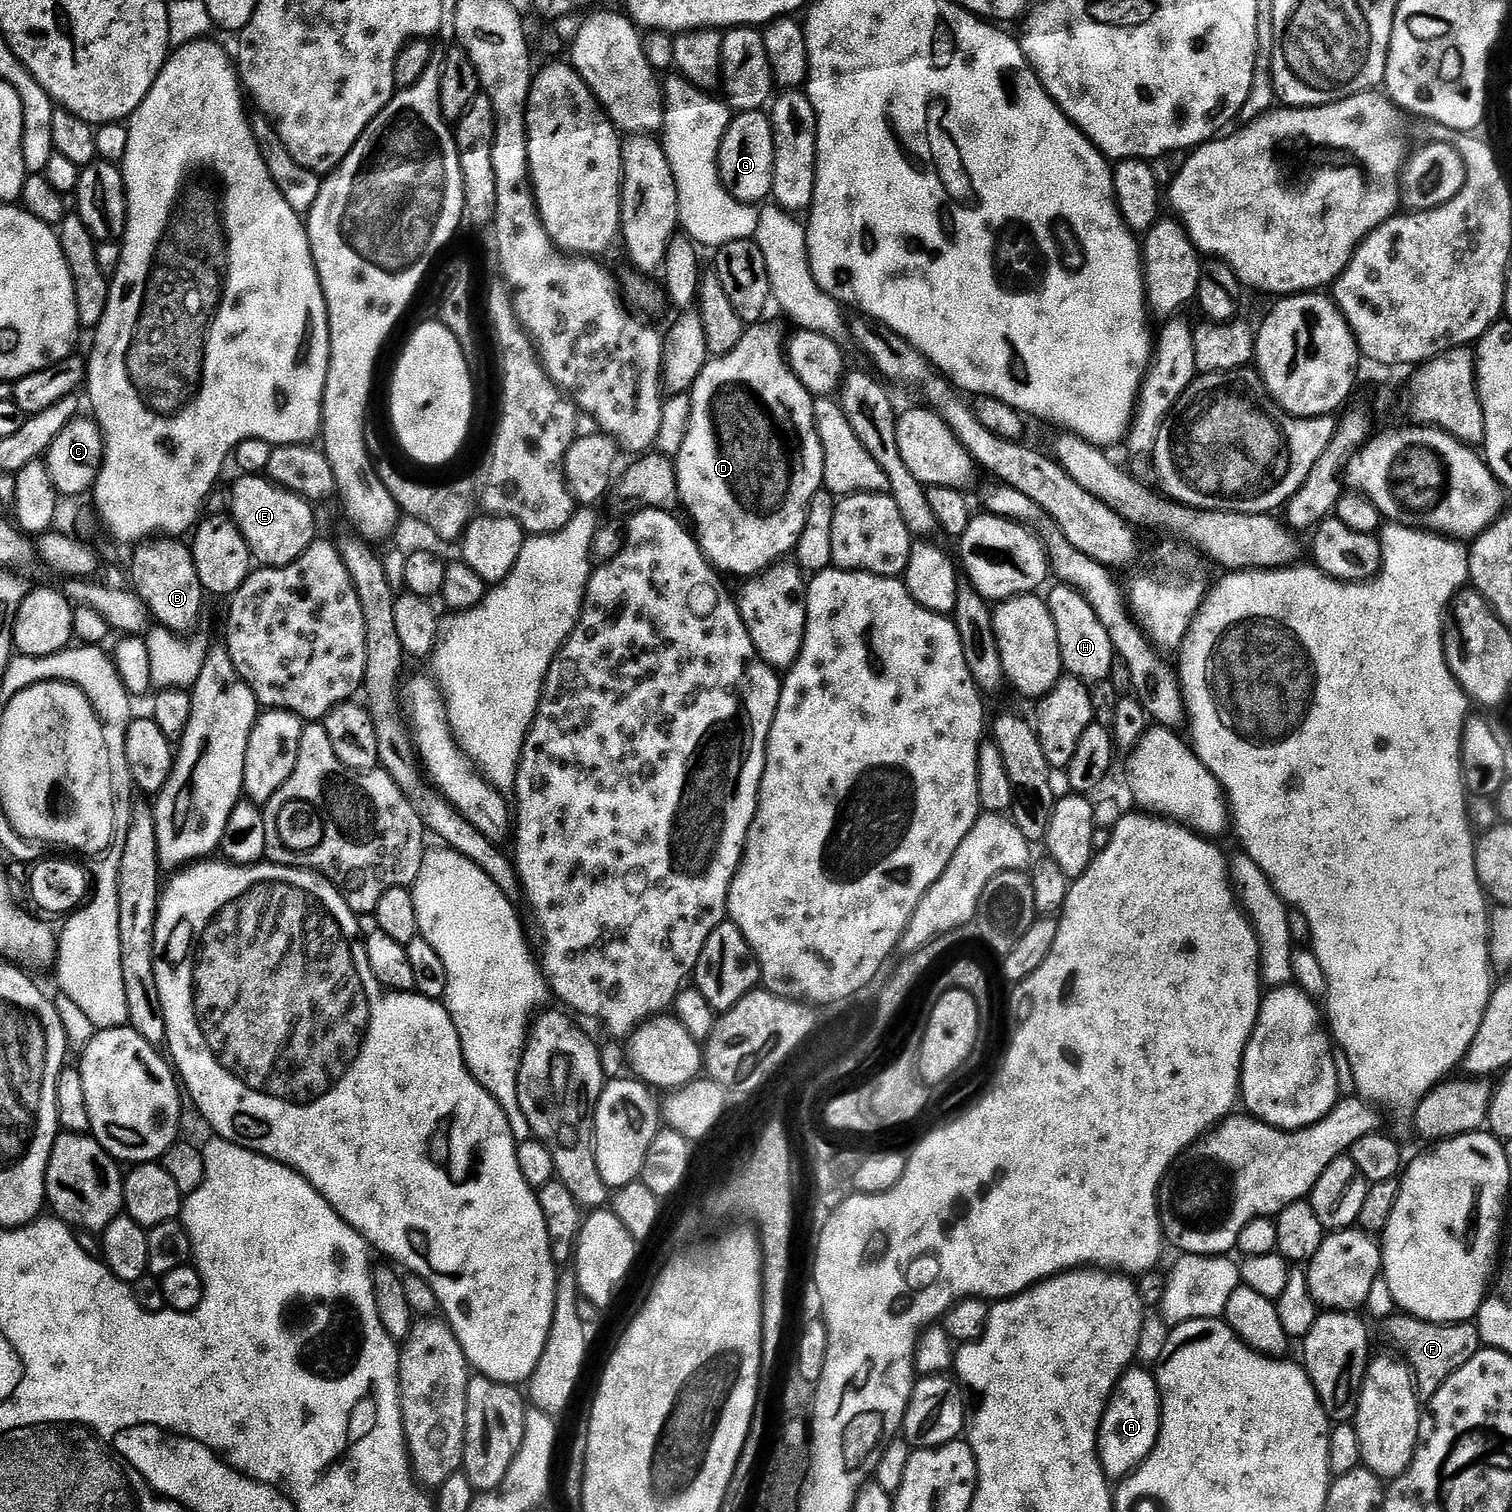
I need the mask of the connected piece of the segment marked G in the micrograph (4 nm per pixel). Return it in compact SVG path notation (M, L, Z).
M767 111L733 115L720 143L720 181L735 200L741 200L744 204L756 206L771 197L774 182L774 134Z

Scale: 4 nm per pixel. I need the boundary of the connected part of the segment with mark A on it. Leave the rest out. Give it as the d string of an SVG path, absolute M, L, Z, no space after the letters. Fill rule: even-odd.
M1129 1367L1120 1377L1100 1423L1100 1465L1104 1467L1105 1476L1112 1482L1131 1476L1144 1463L1144 1459L1154 1450L1160 1433L1160 1388L1149 1369L1147 1372L1144 1368L1136 1367Z

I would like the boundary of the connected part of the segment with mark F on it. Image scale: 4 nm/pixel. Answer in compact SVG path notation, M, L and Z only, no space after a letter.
M1396 1314L1388 1324L1388 1332L1393 1342L1400 1347L1400 1354L1408 1367L1412 1369L1416 1395L1424 1402L1431 1400L1432 1395L1444 1385L1446 1378L1466 1366L1466 1362L1470 1362L1470 1358L1474 1358L1482 1348L1480 1329L1472 1322L1431 1324L1429 1320L1420 1320L1417 1316Z

